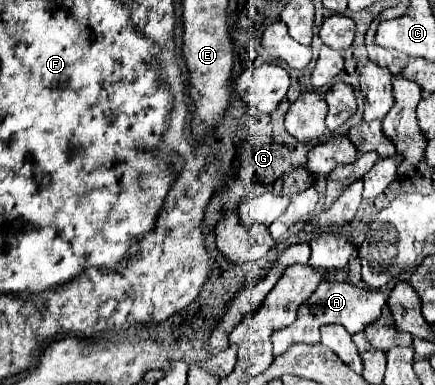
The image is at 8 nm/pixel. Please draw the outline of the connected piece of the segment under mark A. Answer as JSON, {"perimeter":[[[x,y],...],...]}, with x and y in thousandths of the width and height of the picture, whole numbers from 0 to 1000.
{"perimeter":[[[747,730],[743,740],[729,745],[729,756],[706,777],[706,787],[697,787],[697,797],[687,797],[683,829],[678,839],[669,839],[655,855],[632,860],[632,870],[623,870],[623,891],[628,891],[628,922],[646,922],[669,891],[729,891],[733,886],[733,849],[752,844],[752,839],[784,839],[793,844],[793,855],[811,870],[834,860],[839,844],[857,839],[871,818],[876,803],[890,792],[899,756],[853,756],[798,730]]]}

